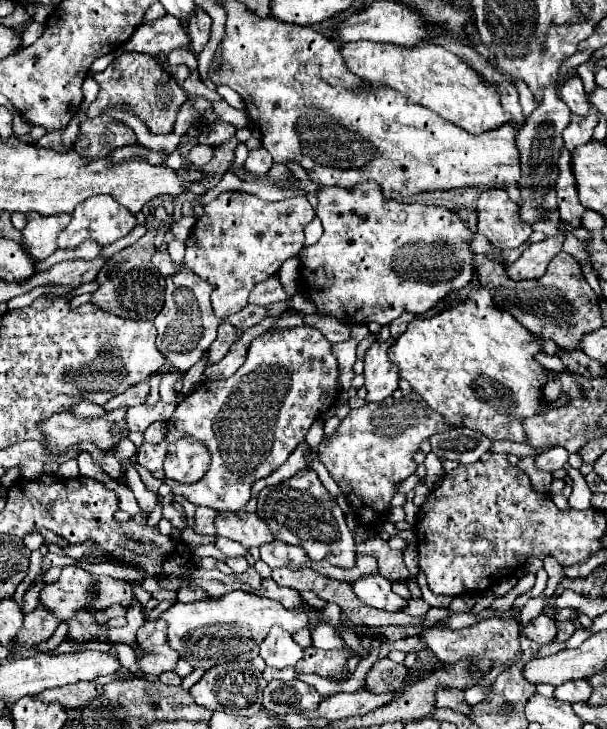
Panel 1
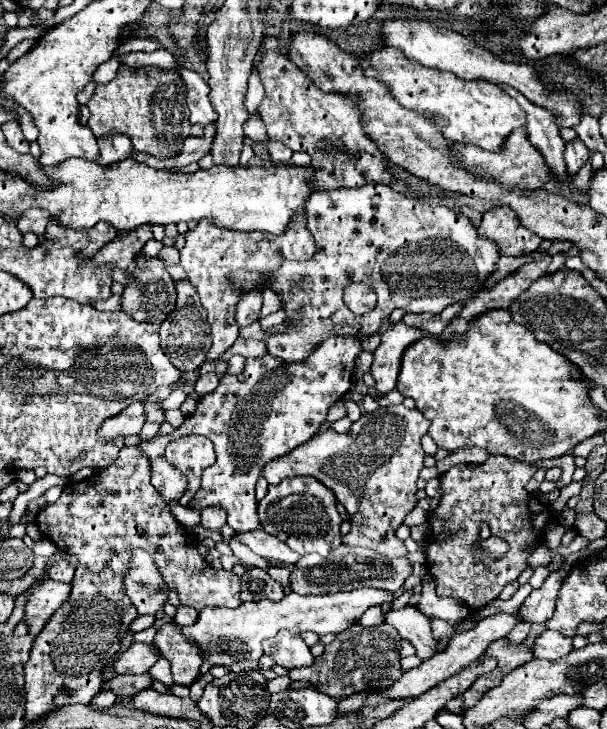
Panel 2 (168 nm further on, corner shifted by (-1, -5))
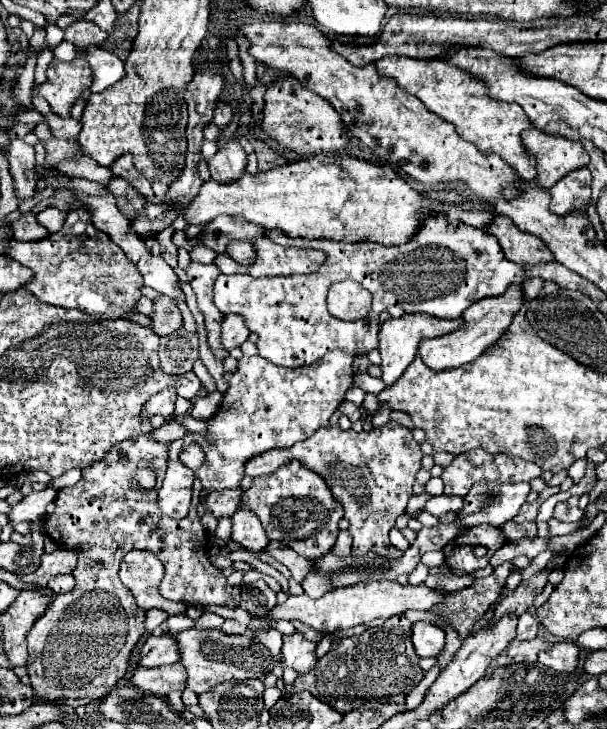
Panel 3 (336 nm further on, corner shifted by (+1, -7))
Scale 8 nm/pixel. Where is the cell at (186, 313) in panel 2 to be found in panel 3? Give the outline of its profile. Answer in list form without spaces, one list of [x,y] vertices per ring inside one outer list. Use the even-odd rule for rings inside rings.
[[[184,328],[160,338],[160,368],[166,374],[186,374],[192,370],[194,358],[198,356],[198,334],[186,332]]]

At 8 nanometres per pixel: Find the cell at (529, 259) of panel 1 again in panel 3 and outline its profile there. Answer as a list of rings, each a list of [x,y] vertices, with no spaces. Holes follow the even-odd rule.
[[[520,284],[510,286],[502,296],[478,300],[478,304],[472,304],[472,308],[468,308],[464,312],[462,328],[458,328],[458,330],[454,330],[452,334],[446,334],[446,336],[422,340],[420,346],[418,346],[418,356],[422,358],[422,362],[428,368],[438,370],[438,372],[458,368],[458,366],[468,364],[468,362],[474,362],[486,350],[486,346],[494,344],[502,336],[502,332],[512,324],[512,318],[520,310],[522,304],[524,304],[524,300],[522,300]]]

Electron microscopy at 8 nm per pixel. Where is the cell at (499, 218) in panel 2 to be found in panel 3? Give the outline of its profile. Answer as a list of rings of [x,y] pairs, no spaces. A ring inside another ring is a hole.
[[[496,216],[492,226],[486,232],[490,232],[492,236],[498,238],[498,242],[510,262],[530,264],[530,266],[554,262],[554,256],[546,248],[546,244],[542,244],[542,240],[538,236],[516,228],[508,216]]]

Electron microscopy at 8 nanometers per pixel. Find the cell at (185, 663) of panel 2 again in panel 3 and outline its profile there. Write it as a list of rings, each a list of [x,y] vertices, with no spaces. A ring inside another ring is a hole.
[[[184,630],[174,634],[180,646],[182,664],[188,672],[188,688],[196,694],[202,694],[224,680],[246,680],[246,678],[264,678],[272,672],[274,658],[258,640],[250,640],[250,636],[240,634],[224,634],[222,630]]]

